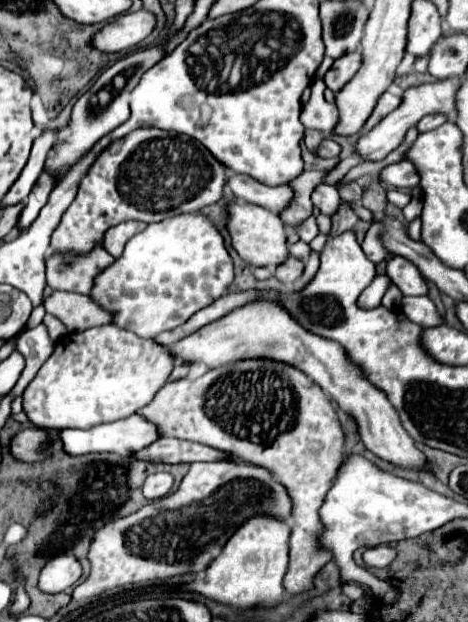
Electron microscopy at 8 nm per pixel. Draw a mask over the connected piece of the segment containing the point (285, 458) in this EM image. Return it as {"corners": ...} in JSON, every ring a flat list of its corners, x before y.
{"corners":[[247,358,241,362,233,362,231,366,221,366,219,370,207,370,201,378,195,380,181,378,167,382,157,392,155,400,143,410,139,410,139,414,155,422,161,434,171,434,181,440,191,440,223,452,231,452,251,464,265,466,267,470,279,476,279,480,287,486,293,500,289,570,285,574,283,586,289,598,313,590,315,576,331,560,329,552,317,550,317,536,321,532,319,508,343,460,343,444,345,444,345,434,339,416,333,408,333,402,325,396,325,392,305,372,295,370,293,366,285,366,285,362,273,362,269,358,251,358,251,360]]}

